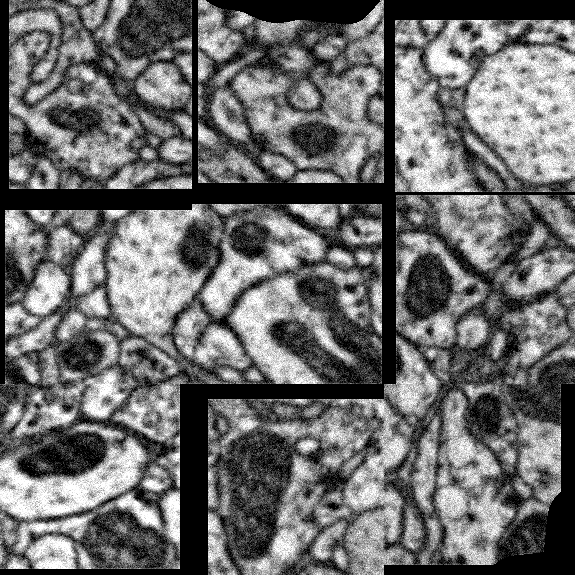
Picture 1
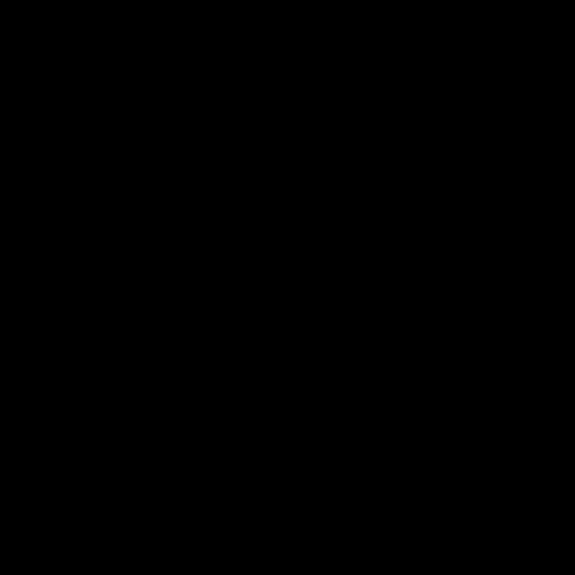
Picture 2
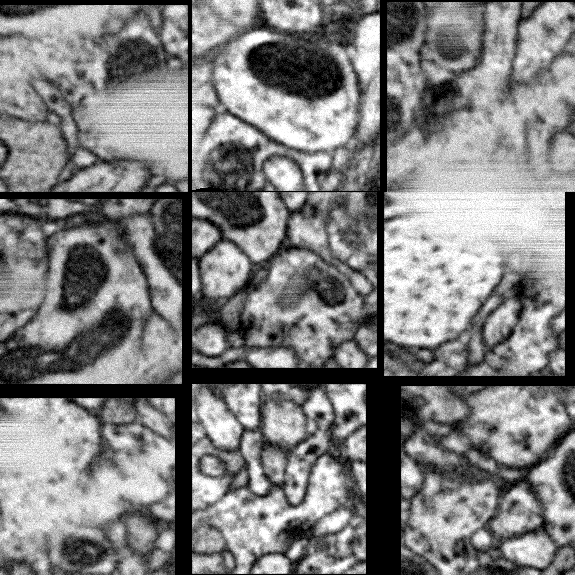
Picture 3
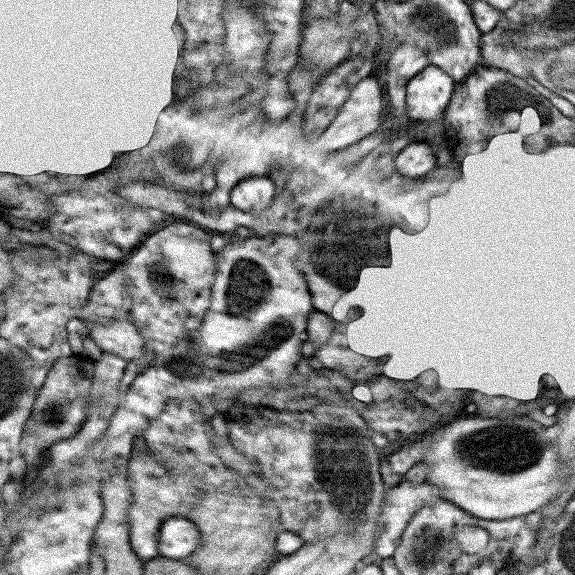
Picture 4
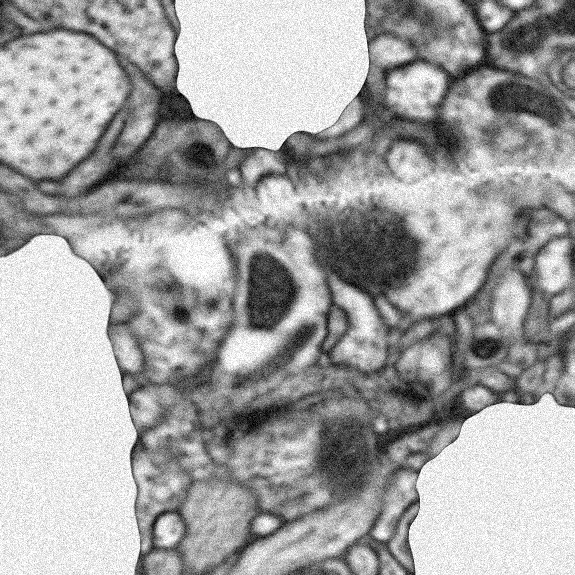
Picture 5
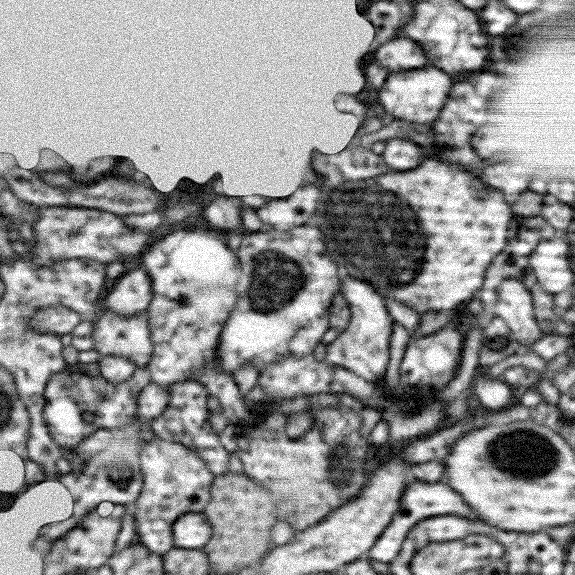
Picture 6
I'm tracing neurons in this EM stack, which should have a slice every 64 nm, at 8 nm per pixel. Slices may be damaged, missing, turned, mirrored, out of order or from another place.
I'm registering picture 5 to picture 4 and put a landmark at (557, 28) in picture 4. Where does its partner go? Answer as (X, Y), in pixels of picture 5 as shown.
(573, 29)

